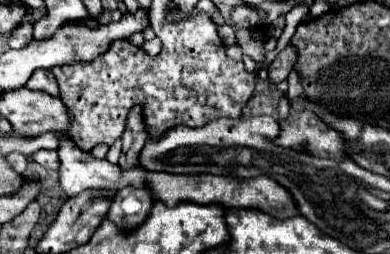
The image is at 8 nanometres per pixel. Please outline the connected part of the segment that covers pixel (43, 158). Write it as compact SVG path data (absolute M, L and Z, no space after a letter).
M38 150L36 154L32 154L32 160L38 162L38 164L42 164L48 170L58 170L58 166L60 166L56 150Z

